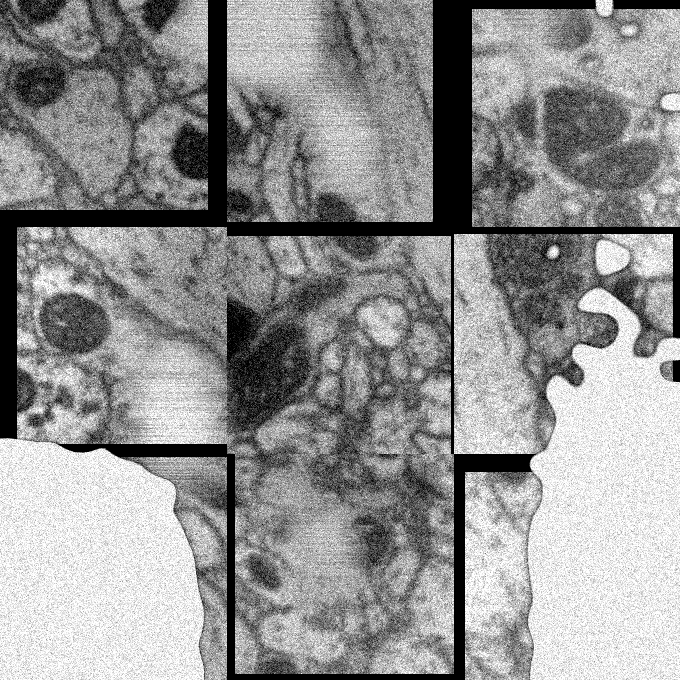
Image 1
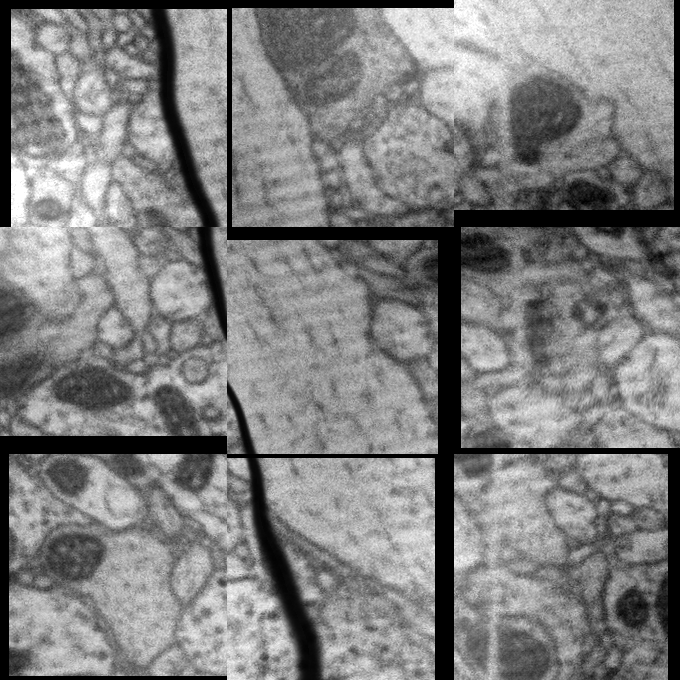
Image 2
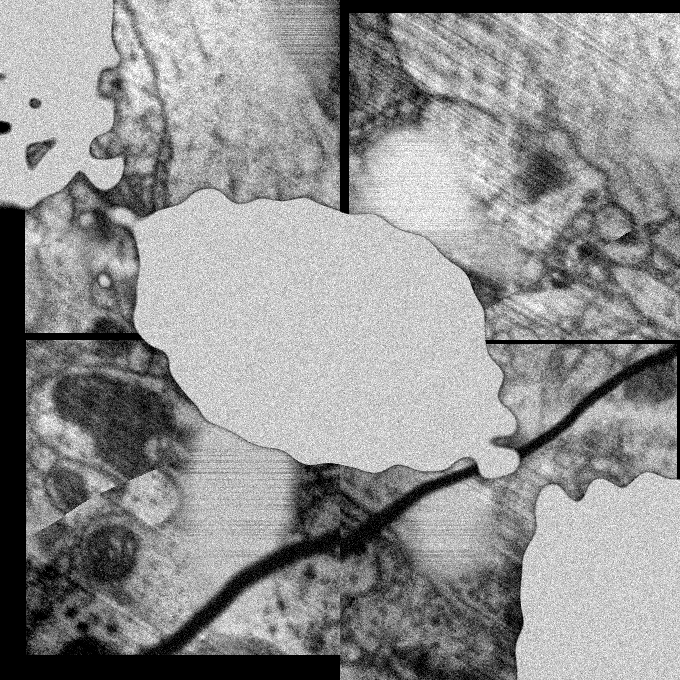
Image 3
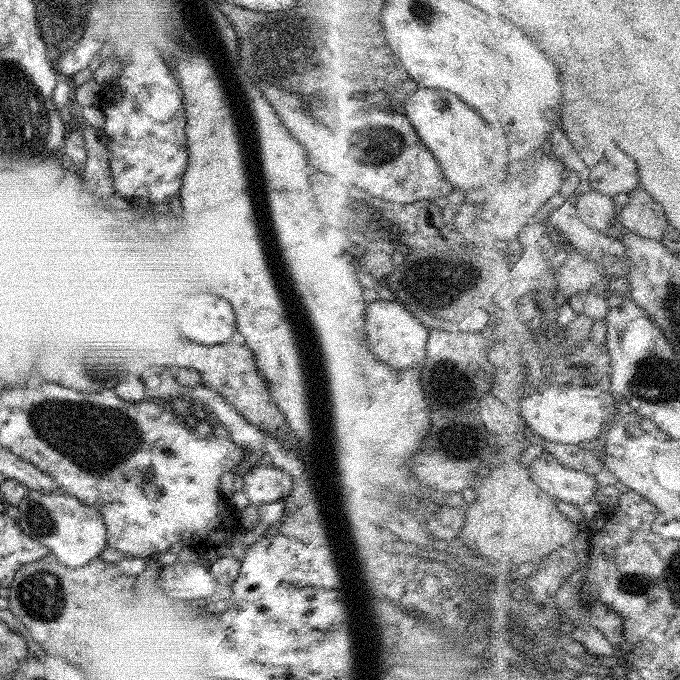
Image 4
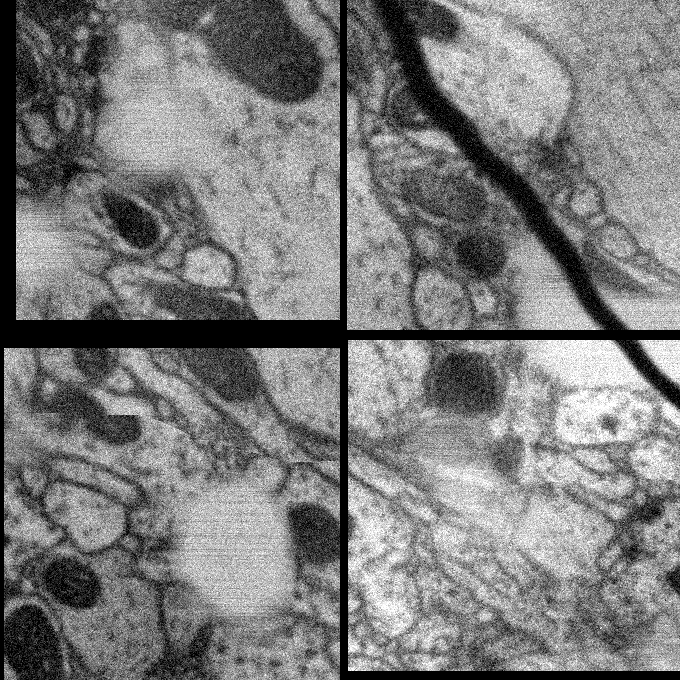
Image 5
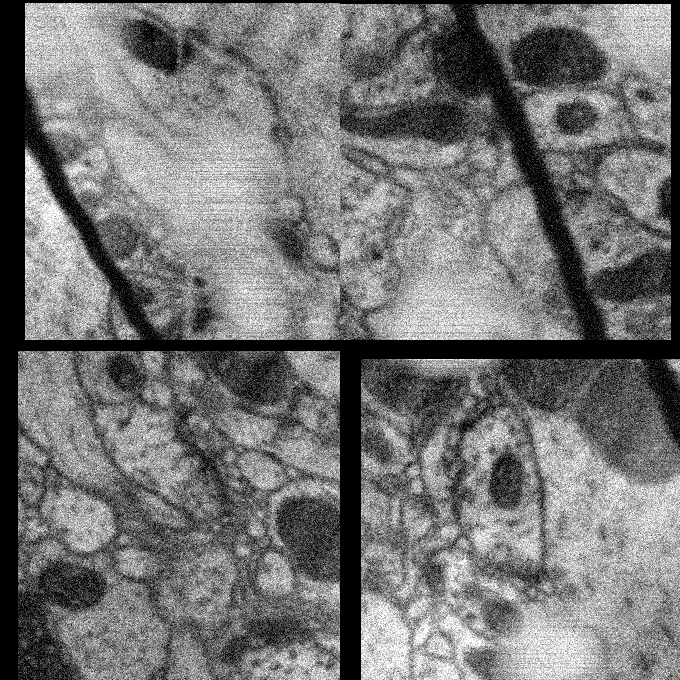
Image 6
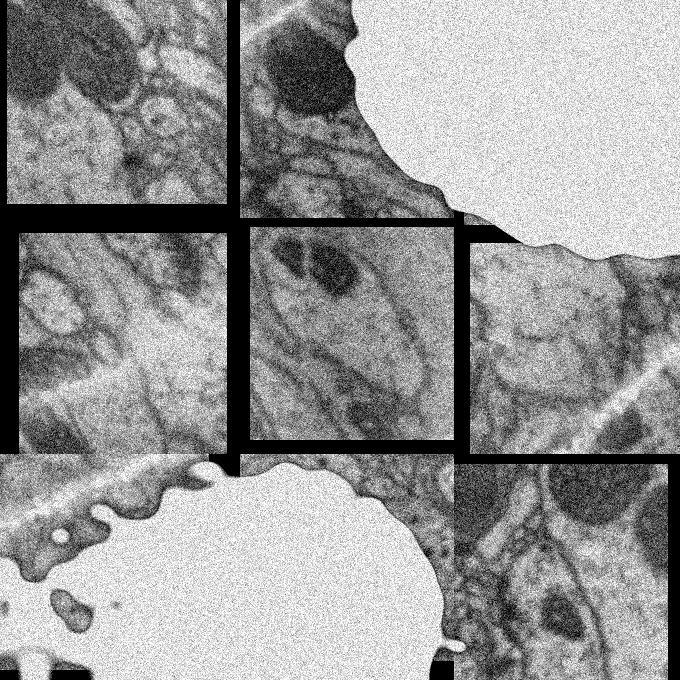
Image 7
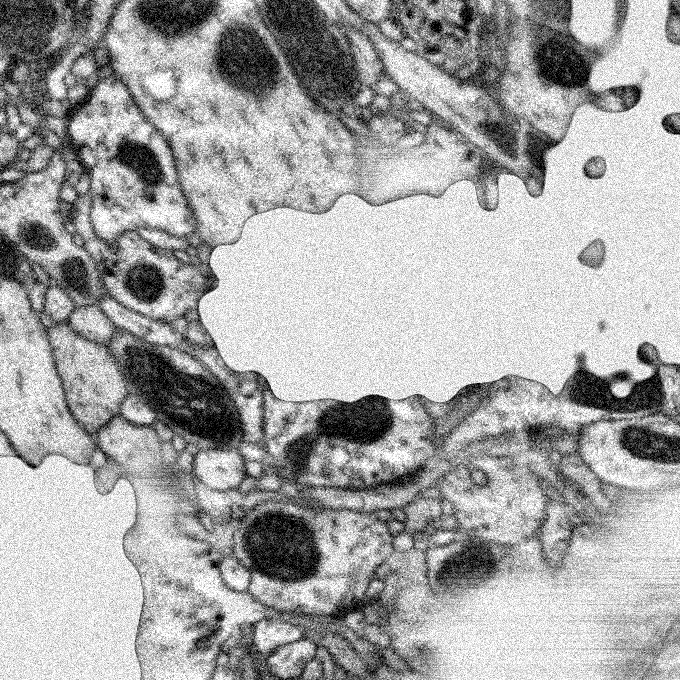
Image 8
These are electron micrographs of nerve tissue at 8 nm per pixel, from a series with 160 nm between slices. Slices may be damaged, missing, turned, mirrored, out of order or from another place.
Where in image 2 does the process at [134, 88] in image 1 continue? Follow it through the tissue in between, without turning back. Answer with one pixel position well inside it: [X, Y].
[191, 574]

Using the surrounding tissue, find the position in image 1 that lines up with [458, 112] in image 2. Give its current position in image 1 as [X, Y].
[495, 134]

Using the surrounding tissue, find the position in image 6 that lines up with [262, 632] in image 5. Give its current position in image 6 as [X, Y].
[272, 628]

